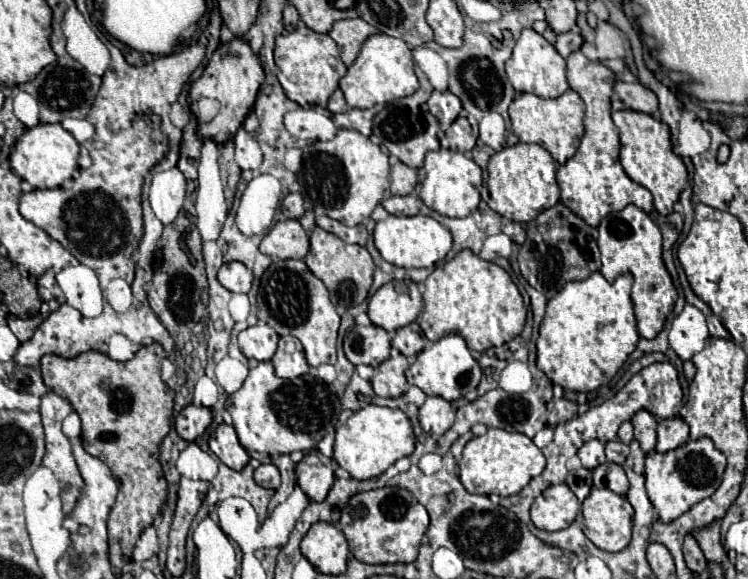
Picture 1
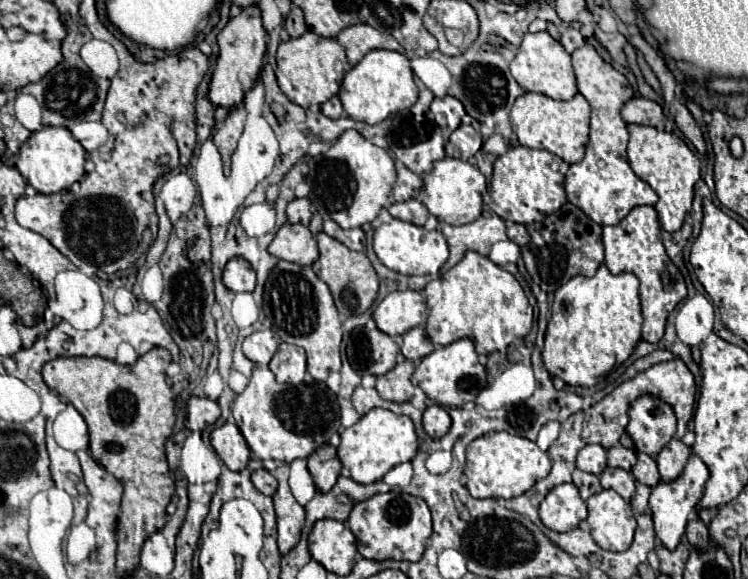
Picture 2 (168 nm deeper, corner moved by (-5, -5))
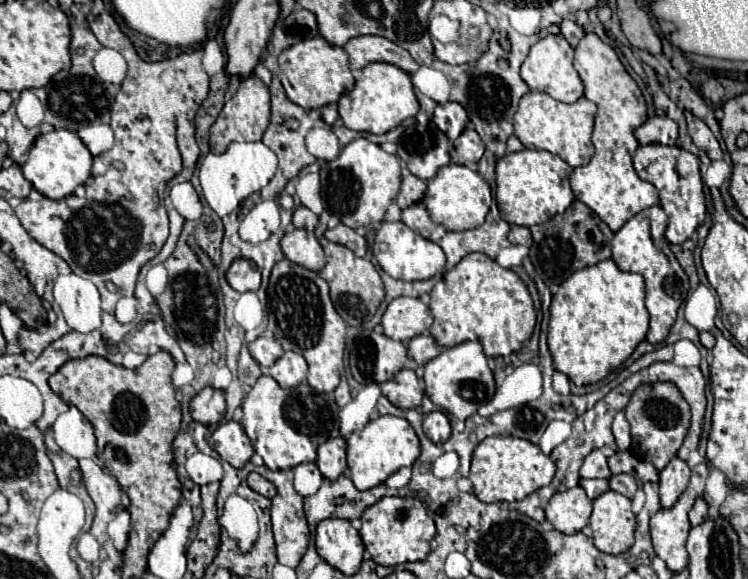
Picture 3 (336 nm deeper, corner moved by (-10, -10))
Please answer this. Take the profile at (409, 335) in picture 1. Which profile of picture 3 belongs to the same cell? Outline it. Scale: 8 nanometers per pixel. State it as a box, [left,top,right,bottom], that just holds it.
[408,334,442,366]

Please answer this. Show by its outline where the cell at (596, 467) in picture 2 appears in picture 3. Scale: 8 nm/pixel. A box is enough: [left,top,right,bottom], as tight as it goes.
[580,450,612,480]

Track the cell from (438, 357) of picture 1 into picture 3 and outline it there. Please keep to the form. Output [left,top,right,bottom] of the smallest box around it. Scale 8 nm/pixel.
[424,342,496,420]

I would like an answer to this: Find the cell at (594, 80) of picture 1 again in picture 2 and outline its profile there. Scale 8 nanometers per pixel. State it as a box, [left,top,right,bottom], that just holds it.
[565,45,657,225]

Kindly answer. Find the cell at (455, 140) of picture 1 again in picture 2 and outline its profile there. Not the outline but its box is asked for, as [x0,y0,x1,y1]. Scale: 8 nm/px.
[445,125,482,160]

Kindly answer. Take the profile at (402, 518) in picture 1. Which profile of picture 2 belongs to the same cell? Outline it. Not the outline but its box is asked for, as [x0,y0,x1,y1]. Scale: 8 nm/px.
[347,489,431,561]

